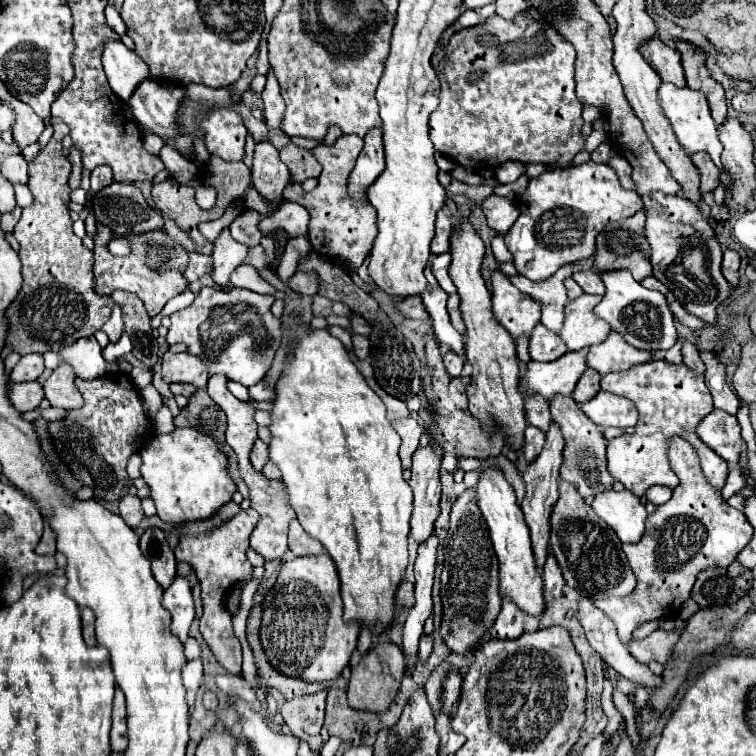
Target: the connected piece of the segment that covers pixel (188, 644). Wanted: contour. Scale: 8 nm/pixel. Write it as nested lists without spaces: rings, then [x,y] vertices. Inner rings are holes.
[[[189,637],[183,645],[183,651],[185,651],[185,657],[187,659],[201,659],[201,645],[195,637]]]

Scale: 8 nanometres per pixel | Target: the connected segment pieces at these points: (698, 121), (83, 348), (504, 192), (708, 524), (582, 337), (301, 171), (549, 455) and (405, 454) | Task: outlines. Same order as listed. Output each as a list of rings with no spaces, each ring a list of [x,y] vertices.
[[[661,83],[659,91],[657,91],[657,97],[659,97],[661,109],[663,109],[665,117],[669,119],[669,123],[673,127],[673,133],[675,133],[675,137],[677,137],[677,141],[679,141],[679,145],[681,145],[685,153],[691,156],[699,153],[699,151],[705,151],[705,153],[709,153],[713,163],[722,168],[721,141],[717,137],[717,125],[715,125],[715,121],[713,121],[713,117],[709,113],[709,105],[707,105],[707,99],[703,97],[703,93],[693,91],[689,87],[679,89],[679,87],[671,85],[671,83]]]
[[[83,337],[61,351],[61,357],[71,363],[79,379],[97,379],[120,372],[117,361],[105,361],[103,349],[95,337]]]
[[[526,174],[521,175],[517,181],[511,184],[499,184],[496,186],[494,190],[494,194],[507,197],[507,198],[514,198],[518,195],[521,195],[527,188],[529,182],[529,178]]]
[[[673,437],[669,457],[671,457],[671,467],[675,469],[675,473],[681,479],[679,487],[673,489],[673,497],[665,505],[659,505],[655,509],[655,513],[647,517],[647,527],[645,527],[641,541],[635,545],[629,545],[629,543],[623,545],[627,561],[629,561],[629,565],[637,577],[635,591],[625,595],[625,597],[609,597],[609,599],[597,599],[595,601],[595,607],[603,609],[603,613],[607,613],[607,617],[615,623],[617,635],[623,643],[631,641],[635,627],[639,627],[647,621],[655,621],[655,619],[665,617],[667,609],[673,607],[673,615],[677,615],[681,605],[689,599],[689,593],[691,593],[691,587],[693,587],[697,575],[707,567],[731,565],[731,561],[735,561],[735,557],[741,553],[741,549],[753,537],[753,527],[743,517],[743,513],[739,509],[729,507],[721,499],[721,493],[711,489],[707,485],[707,481],[703,481],[703,475],[699,473],[699,459],[695,457],[695,451],[691,451],[691,445],[687,445],[687,441]]]
[[[581,295],[565,305],[565,321],[559,337],[569,351],[579,351],[583,347],[593,347],[607,337],[611,331],[607,323],[593,315],[593,307],[601,301],[599,295]]]
[[[293,143],[279,149],[283,163],[289,167],[289,183],[303,183],[307,177],[317,177],[321,173],[319,161],[309,149],[295,147]]]
[[[551,421],[547,433],[545,433],[545,447],[539,453],[539,457],[535,461],[531,461],[525,469],[523,469],[523,481],[527,485],[527,497],[521,505],[523,513],[525,513],[525,521],[527,527],[531,531],[531,543],[533,543],[533,555],[535,555],[535,563],[537,563],[537,571],[541,573],[545,559],[549,555],[549,515],[551,515],[551,505],[557,501],[559,493],[557,493],[557,477],[559,477],[559,467],[563,463],[563,433],[561,427]]]
[[[405,417],[405,419],[397,419],[393,423],[395,431],[401,435],[401,449],[399,449],[399,457],[403,463],[403,469],[411,467],[411,455],[415,453],[415,449],[419,447],[419,439],[423,429],[419,427],[419,423],[413,417]]]

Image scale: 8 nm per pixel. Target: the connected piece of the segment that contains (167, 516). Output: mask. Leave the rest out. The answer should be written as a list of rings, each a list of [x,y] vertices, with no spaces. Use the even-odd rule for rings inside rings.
[[[193,427],[175,429],[167,435],[155,435],[141,449],[141,477],[151,489],[157,515],[163,521],[183,523],[211,517],[235,491],[235,483],[227,475],[227,457],[217,449],[209,435]]]

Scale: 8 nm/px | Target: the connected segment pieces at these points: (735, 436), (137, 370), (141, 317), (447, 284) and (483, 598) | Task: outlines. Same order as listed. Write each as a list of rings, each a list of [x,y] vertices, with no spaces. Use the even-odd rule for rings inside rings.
[[[713,409],[713,413],[709,413],[699,423],[697,437],[719,457],[723,457],[729,465],[737,463],[743,439],[741,439],[741,427],[733,415]]]
[[[133,367],[133,371],[131,371],[131,377],[133,377],[133,381],[135,381],[135,385],[139,387],[139,389],[143,389],[145,385],[149,385],[151,383],[151,371],[149,369],[141,369],[141,367]]]
[[[117,289],[111,293],[111,299],[121,307],[123,321],[125,321],[125,333],[133,341],[133,355],[143,361],[145,365],[155,367],[159,345],[151,331],[151,317],[145,311],[145,305],[139,297],[133,293],[125,293],[123,289]]]
[[[443,253],[443,255],[435,255],[433,261],[429,263],[435,279],[439,281],[441,289],[447,293],[455,293],[455,285],[449,279],[449,265],[451,265],[451,253]]]
[[[465,489],[453,503],[451,523],[443,543],[443,551],[447,551],[447,555],[441,573],[443,617],[441,617],[439,633],[443,643],[453,653],[465,655],[485,639],[487,631],[493,627],[501,611],[499,563],[487,533],[487,525],[475,505],[473,489]]]

